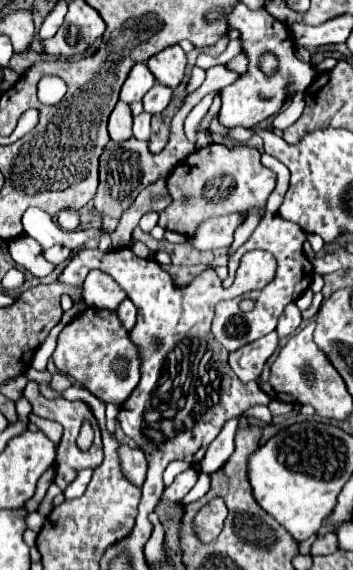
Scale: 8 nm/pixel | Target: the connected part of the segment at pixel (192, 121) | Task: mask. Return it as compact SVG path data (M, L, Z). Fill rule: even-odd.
M213 94L205 96L205 98L189 112L189 116L187 116L187 120L185 120L185 136L193 142L193 146L197 144L197 130L199 130L203 118L207 116L211 102L213 102Z

